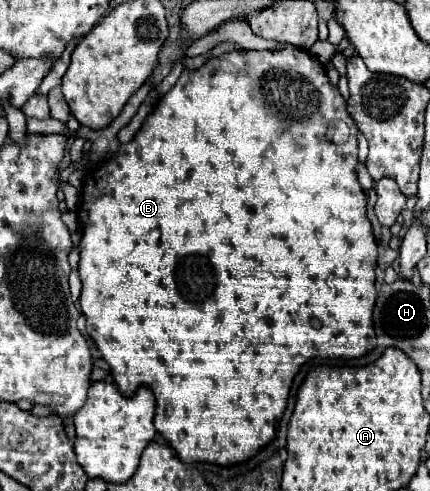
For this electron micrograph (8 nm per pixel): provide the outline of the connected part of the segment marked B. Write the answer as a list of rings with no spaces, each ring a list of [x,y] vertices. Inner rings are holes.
[[[280,44],[276,50],[266,50],[266,52],[252,52],[252,50],[242,50],[242,52],[224,52],[220,56],[208,58],[198,70],[182,70],[180,80],[172,86],[168,94],[160,98],[156,108],[146,116],[144,126],[138,130],[138,134],[132,138],[132,142],[122,144],[118,152],[114,154],[112,160],[106,164],[98,166],[92,170],[82,184],[82,202],[76,210],[78,222],[82,224],[82,240],[80,240],[80,262],[78,262],[78,272],[82,280],[82,294],[80,294],[80,304],[82,304],[82,314],[86,318],[86,332],[98,346],[102,358],[108,362],[114,384],[118,390],[126,396],[132,396],[132,392],[140,386],[148,386],[154,396],[156,396],[156,430],[164,436],[164,440],[176,450],[178,458],[182,462],[214,462],[220,466],[226,464],[236,464],[252,458],[262,446],[266,446],[274,434],[276,426],[282,418],[282,412],[286,408],[288,392],[292,386],[292,380],[298,372],[298,368],[310,360],[310,358],[358,358],[366,352],[370,352],[376,346],[376,336],[374,336],[374,326],[372,326],[372,308],[376,302],[376,286],[374,286],[374,270],[376,270],[376,258],[378,258],[378,244],[374,240],[372,224],[366,218],[366,196],[362,186],[358,184],[358,126],[354,124],[352,116],[346,110],[346,100],[342,98],[340,90],[330,84],[328,74],[324,72],[324,66],[306,50],[294,48],[292,44]]]

